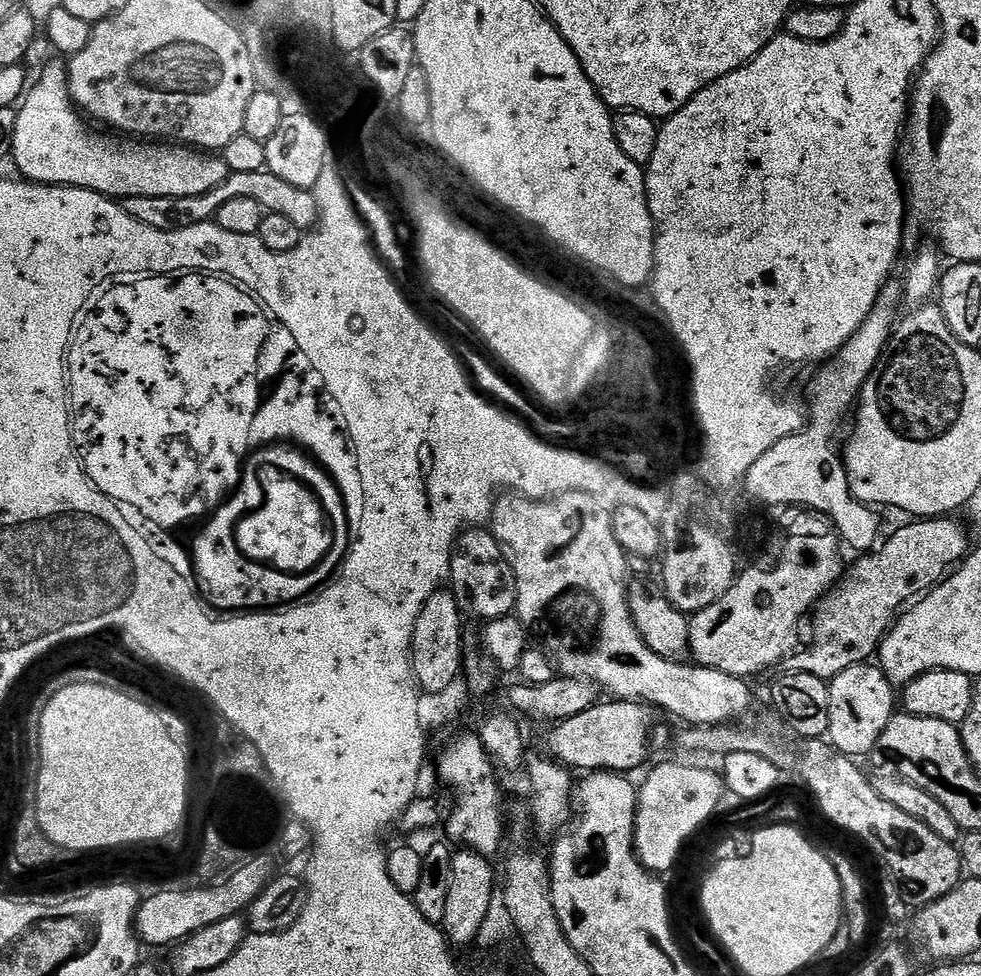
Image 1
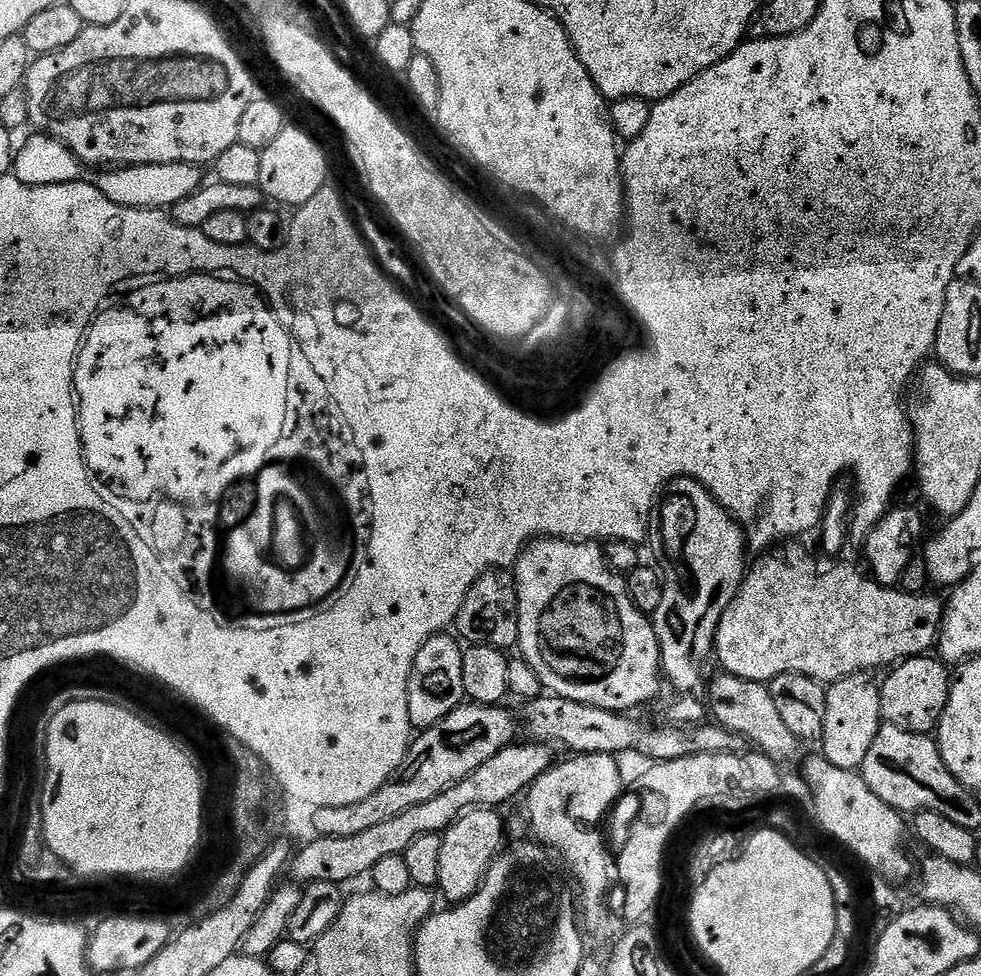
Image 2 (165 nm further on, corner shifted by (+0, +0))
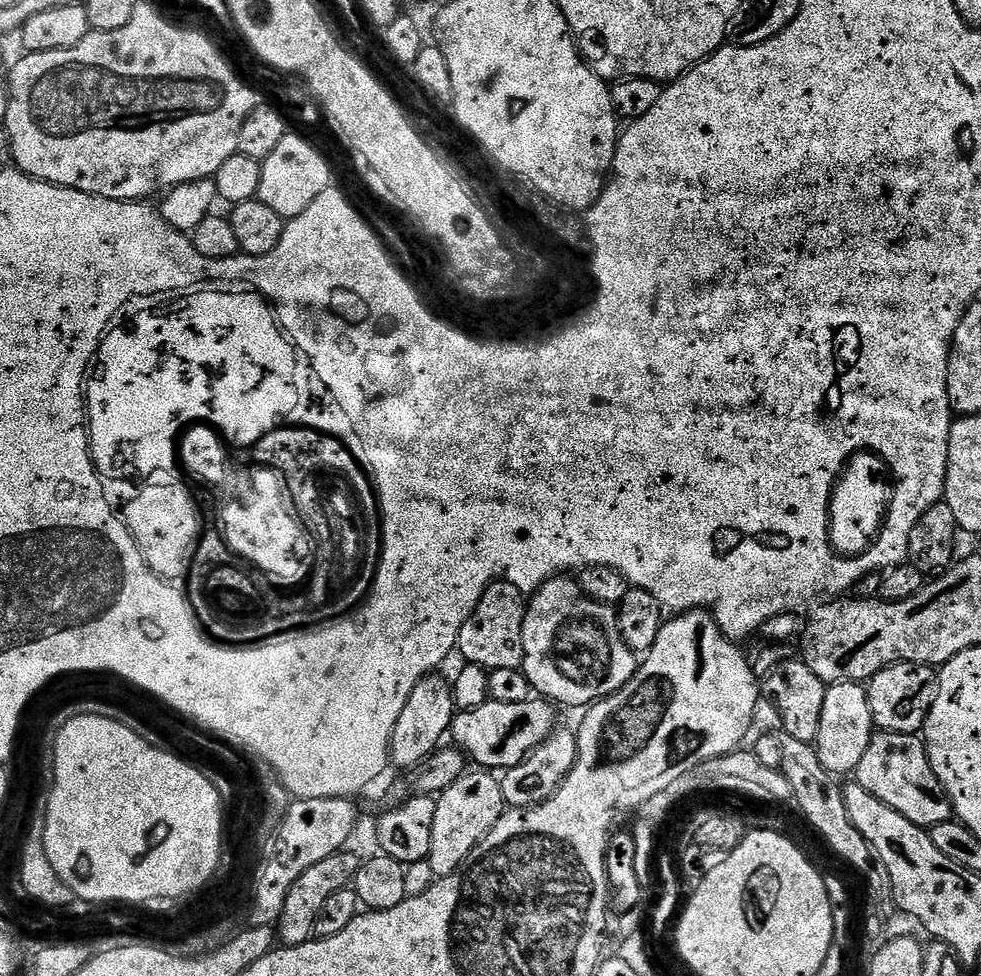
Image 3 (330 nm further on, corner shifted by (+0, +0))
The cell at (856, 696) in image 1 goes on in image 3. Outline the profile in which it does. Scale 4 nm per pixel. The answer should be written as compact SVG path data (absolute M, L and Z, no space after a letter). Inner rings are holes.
M860 682L827 685L826 698L822 702L822 726L818 726L818 738L814 745L824 769L837 778L843 778L847 772L848 775L855 773L873 735L867 687Z

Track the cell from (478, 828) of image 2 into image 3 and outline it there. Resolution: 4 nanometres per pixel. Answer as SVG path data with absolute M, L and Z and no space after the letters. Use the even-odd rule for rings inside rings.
M488 770L465 771L445 792L439 793L434 810L434 839L430 842L427 867L437 878L457 872L504 811L506 805L499 779Z

